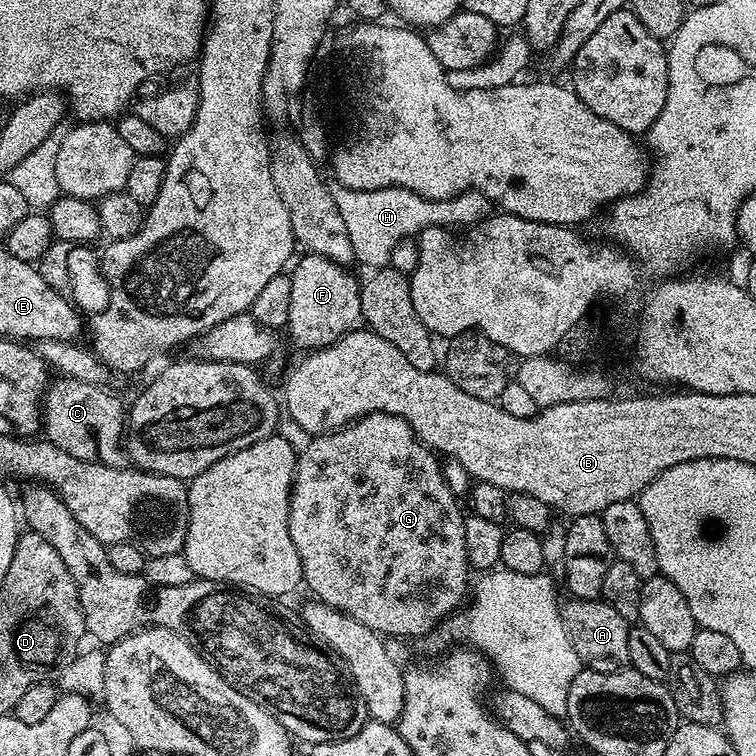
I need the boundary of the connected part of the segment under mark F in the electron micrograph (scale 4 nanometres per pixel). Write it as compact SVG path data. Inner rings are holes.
M312 253L304 256L290 272L290 315L286 330L298 347L309 352L332 345L346 333L357 331L363 316L359 279L356 280L343 265L324 256Z

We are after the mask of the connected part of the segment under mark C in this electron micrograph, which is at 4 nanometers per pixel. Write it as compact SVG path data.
M56 378L49 383L42 401L42 432L48 443L66 450L74 458L121 467L126 460L122 429L126 424L126 404L107 387L90 382Z

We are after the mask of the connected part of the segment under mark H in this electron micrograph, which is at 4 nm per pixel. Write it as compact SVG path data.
M341 183L329 184L327 190L334 204L341 211L342 220L349 231L350 242L356 259L370 270L387 267L390 254L398 242L413 239L428 228L469 228L493 215L492 200L481 191L464 191L454 198L426 199L410 190L388 187L376 191L350 190Z

